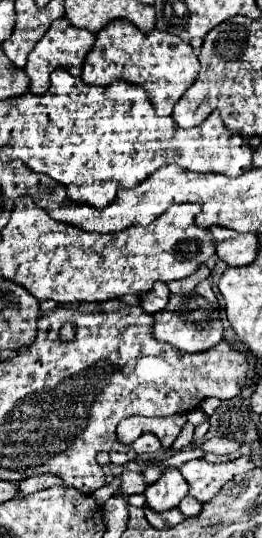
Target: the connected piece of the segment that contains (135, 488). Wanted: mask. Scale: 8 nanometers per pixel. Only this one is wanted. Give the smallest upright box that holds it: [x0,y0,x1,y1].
[117,472,147,496]

